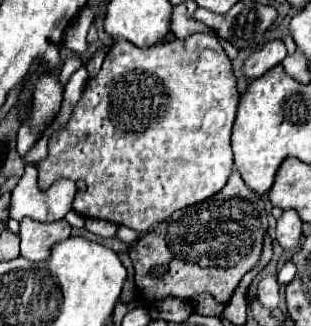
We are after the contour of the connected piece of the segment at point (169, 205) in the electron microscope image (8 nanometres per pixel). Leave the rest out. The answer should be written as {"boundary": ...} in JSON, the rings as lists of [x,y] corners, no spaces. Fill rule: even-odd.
{"boundary":[[[191,35],[191,39],[175,39],[149,49],[115,41],[97,77],[87,81],[67,127],[49,139],[49,153],[37,163],[39,189],[47,191],[59,179],[85,181],[85,191],[77,191],[73,201],[75,213],[147,231],[167,221],[175,211],[191,207],[225,187],[233,169],[229,137],[239,101],[231,61],[211,35]]]}

